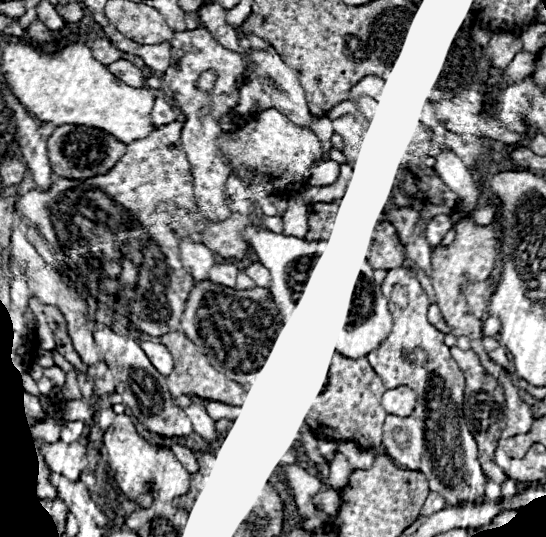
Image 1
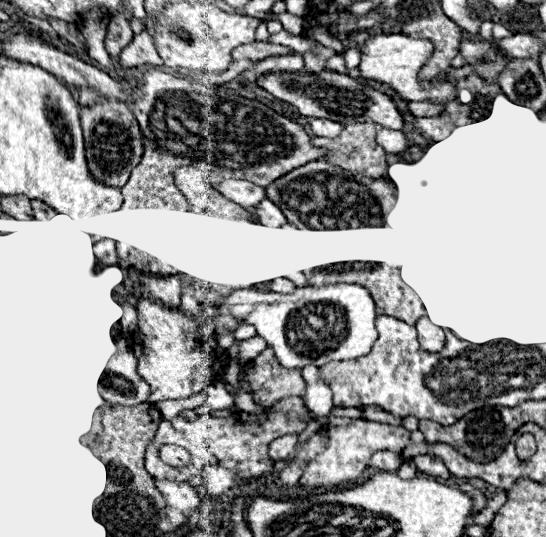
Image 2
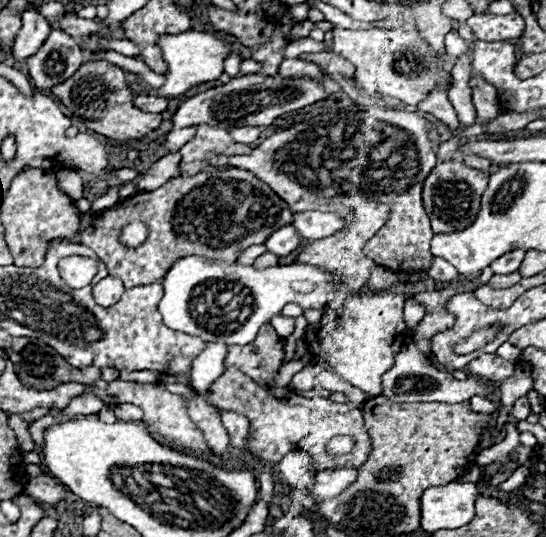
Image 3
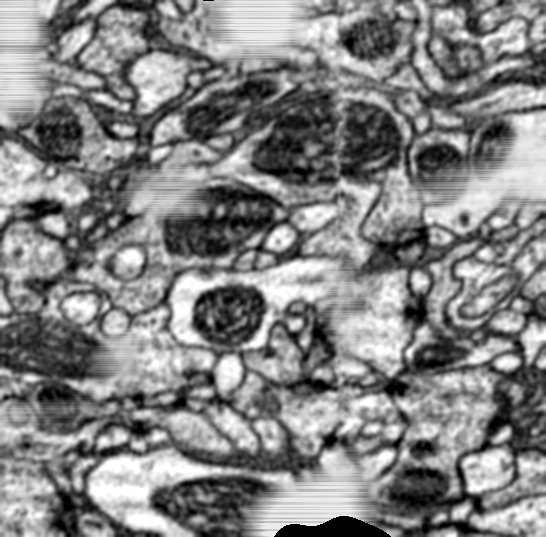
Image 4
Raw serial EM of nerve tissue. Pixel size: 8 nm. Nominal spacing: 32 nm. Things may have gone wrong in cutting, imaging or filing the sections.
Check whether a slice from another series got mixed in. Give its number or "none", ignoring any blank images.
none

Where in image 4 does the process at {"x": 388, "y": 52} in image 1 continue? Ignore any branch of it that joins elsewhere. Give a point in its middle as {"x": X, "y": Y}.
{"x": 448, "y": 414}

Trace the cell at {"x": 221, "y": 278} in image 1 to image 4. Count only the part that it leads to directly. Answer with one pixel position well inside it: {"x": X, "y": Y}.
{"x": 282, "y": 237}

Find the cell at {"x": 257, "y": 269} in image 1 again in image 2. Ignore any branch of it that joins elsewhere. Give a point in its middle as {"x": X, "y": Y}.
{"x": 282, "y": 285}

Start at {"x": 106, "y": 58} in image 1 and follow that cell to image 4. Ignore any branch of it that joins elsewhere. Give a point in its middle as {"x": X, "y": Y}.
{"x": 529, "y": 213}

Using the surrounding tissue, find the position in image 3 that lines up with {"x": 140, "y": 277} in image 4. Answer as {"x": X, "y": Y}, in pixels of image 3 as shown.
{"x": 141, "y": 252}

